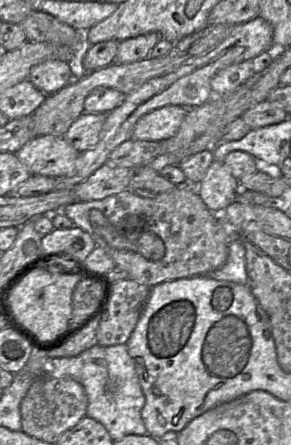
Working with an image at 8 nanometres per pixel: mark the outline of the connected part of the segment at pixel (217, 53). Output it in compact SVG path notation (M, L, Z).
M257 16L242 24L234 25L226 38L208 52L187 59L173 71L152 78L126 94L121 103L107 113L98 143L79 154L75 174L56 178L58 179L56 190L74 188L105 165L113 150L132 139L135 124L143 115L166 105L178 105L189 109L208 102L213 97L211 80L219 70L245 60L251 61L272 46L272 39L271 24Z

